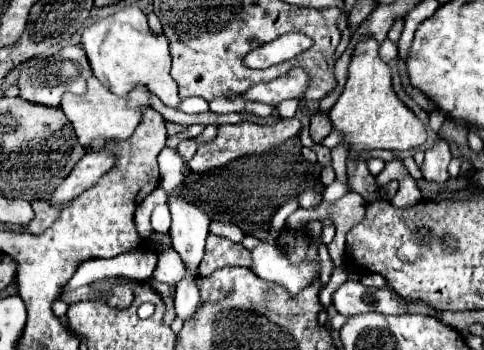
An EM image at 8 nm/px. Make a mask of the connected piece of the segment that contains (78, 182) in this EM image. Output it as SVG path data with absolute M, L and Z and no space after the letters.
M87 152L75 164L71 174L63 180L63 184L59 184L59 188L55 188L51 198L47 198L45 202L51 206L59 206L77 198L83 190L91 188L113 164L115 160L107 152Z

